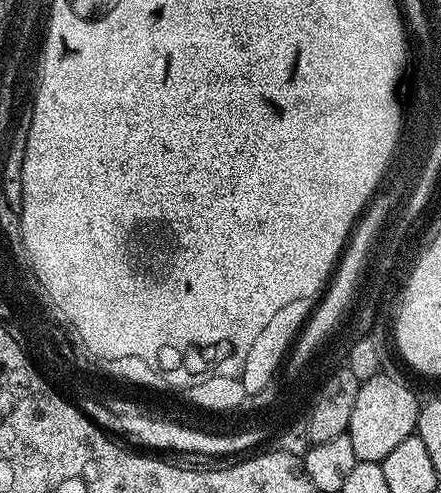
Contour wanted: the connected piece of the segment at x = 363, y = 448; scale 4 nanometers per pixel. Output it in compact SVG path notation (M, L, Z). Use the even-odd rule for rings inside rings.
M387 372L363 379L358 388L358 396L354 399L354 413L350 416L347 432L350 436L350 444L354 444L357 459L362 462L383 462L397 444L402 444L402 440L406 440L406 436L416 433L416 421L420 415L421 405L421 399L416 399L415 392L406 383L391 378Z

